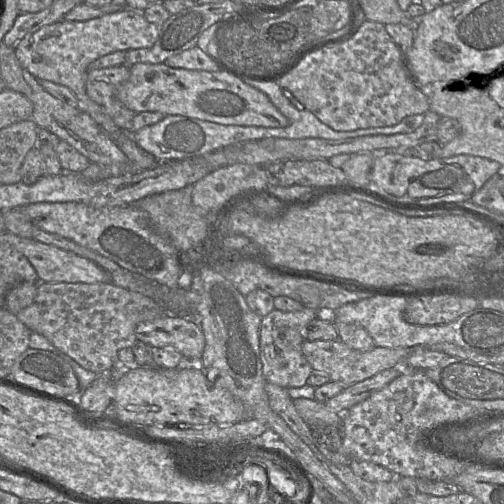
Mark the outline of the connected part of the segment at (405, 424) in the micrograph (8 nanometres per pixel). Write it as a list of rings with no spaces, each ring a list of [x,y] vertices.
[[[414,370],[409,374],[400,375],[399,377],[391,381],[384,388],[375,392],[366,400],[352,406],[351,408],[349,408],[347,411],[345,411],[340,415],[341,416],[341,446],[338,451],[333,453],[339,454],[341,463],[349,464],[349,462],[352,460],[370,461],[387,468],[394,474],[395,477],[412,477],[412,478],[419,478],[419,479],[429,479],[433,481],[450,481],[450,482],[453,482],[453,479],[467,467],[467,465],[455,459],[445,457],[441,454],[438,454],[436,452],[433,452],[431,450],[424,448],[421,443],[421,439],[426,431],[428,431],[430,428],[432,428],[434,425],[440,422],[464,420],[475,414],[486,411],[486,409],[476,408],[471,405],[460,402],[454,398],[449,397],[423,371],[424,370]]]

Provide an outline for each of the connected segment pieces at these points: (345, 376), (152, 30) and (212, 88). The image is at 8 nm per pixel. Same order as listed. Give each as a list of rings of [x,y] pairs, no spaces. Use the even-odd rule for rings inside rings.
[[[339,339],[336,340],[318,340],[309,341],[305,340],[302,344],[302,353],[311,365],[313,370],[326,373],[331,381],[337,382],[343,385],[343,390],[347,386],[361,382],[367,378],[374,376],[375,374],[392,368],[396,363],[405,361],[409,353],[412,351],[411,348],[385,348],[385,347],[374,347],[369,351],[358,351],[348,347],[346,344],[341,342]]]
[[[123,8],[120,11],[87,21],[66,21],[64,19],[42,27],[26,35],[15,48],[21,66],[39,81],[48,80],[71,89],[79,100],[80,109],[88,113],[100,127],[115,141],[130,162],[138,170],[151,170],[160,163],[153,155],[141,149],[132,135],[120,129],[112,118],[86,92],[90,65],[97,59],[116,51],[129,51],[152,47],[159,35],[159,26],[150,23],[143,11]]]
[[[137,63],[129,68],[130,77],[117,91],[118,100],[135,113],[160,112],[164,115],[181,115],[222,125],[284,128],[289,120],[272,104],[267,95],[222,71],[207,72],[172,68],[165,63]]]

